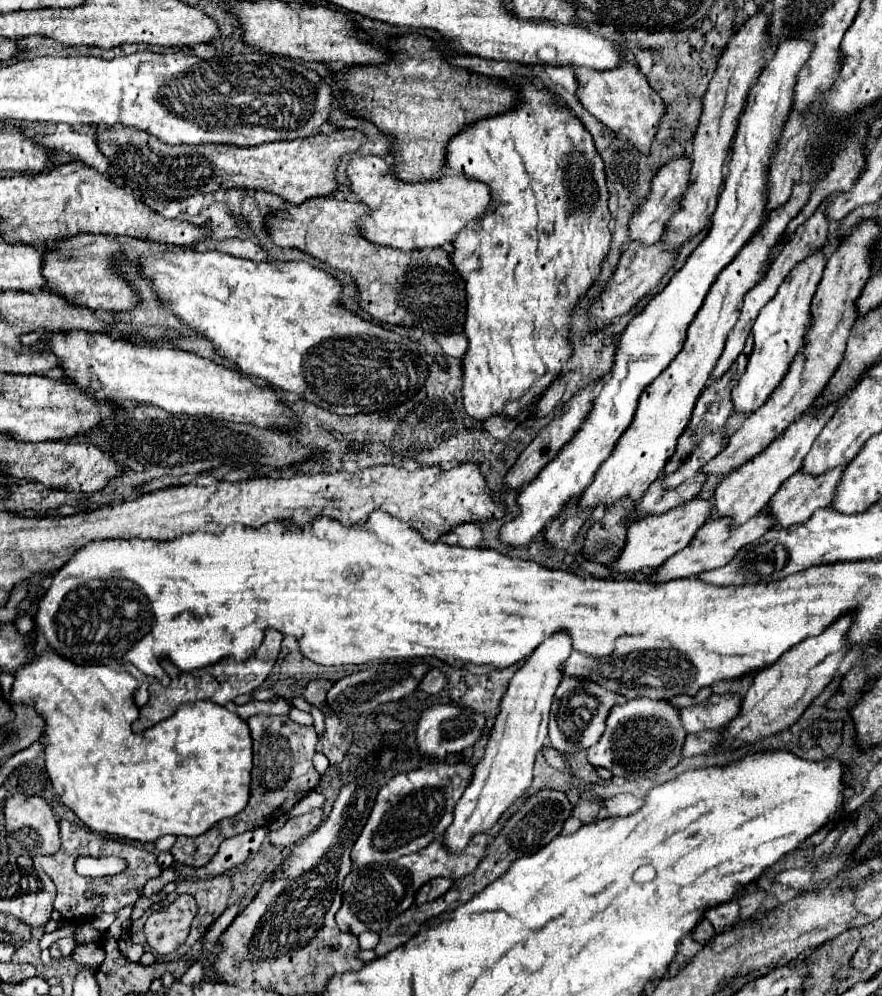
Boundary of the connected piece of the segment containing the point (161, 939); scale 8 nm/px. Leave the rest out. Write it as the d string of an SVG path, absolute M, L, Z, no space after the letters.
M177 895L177 899L147 919L147 935L153 935L157 951L177 951L189 935L189 925L195 917L195 899Z

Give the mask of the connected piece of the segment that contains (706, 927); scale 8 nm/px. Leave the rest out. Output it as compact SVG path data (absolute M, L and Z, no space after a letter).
M705 919L705 921L701 921L695 929L693 929L693 939L695 941L699 941L701 945L705 945L705 943L709 943L711 939L713 939L713 935L715 935L715 929L713 929L713 925Z

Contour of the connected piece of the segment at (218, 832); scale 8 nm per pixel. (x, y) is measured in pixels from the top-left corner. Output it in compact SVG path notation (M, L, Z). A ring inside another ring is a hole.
M253 715L247 719L251 739L253 739L253 773L251 773L251 793L249 805L237 813L237 817L229 817L219 821L201 837L177 837L175 845L169 849L173 859L181 865L203 867L217 853L217 847L223 839L235 837L249 829L265 827L275 819L287 815L295 803L299 803L309 791L313 791L319 783L319 773L313 767L313 755L317 745L317 733L313 727L305 727L293 723L289 717L273 717L273 715Z

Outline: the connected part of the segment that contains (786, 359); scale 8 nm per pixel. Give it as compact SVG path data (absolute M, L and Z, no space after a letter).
M817 251L789 273L789 277L779 287L777 295L759 311L759 317L753 325L753 337L755 337L753 353L749 355L745 375L731 393L735 411L743 411L745 415L757 411L767 401L767 397L775 391L781 379L787 375L793 357L803 347L805 331L811 325L811 299L815 295L817 283L821 281L823 269L825 269L825 255L823 251Z

